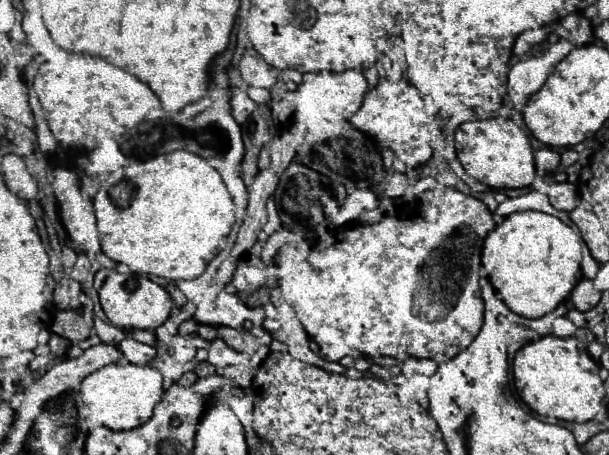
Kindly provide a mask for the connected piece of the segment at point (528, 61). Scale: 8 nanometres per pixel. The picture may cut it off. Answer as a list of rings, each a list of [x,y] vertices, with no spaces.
[[[560,38],[558,42],[550,44],[544,52],[534,54],[530,58],[522,58],[510,68],[508,94],[512,94],[510,98],[514,100],[518,110],[522,110],[522,104],[528,94],[538,92],[542,88],[544,80],[554,72],[556,64],[560,64],[560,60],[564,60],[564,56],[572,52],[572,48],[574,44],[570,40]]]

